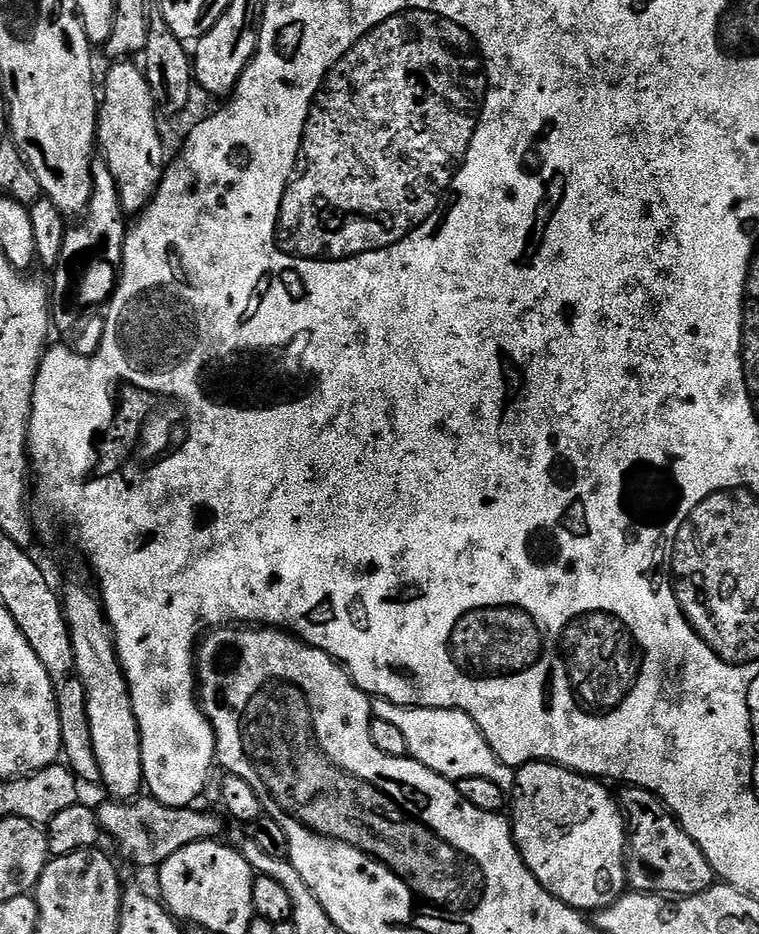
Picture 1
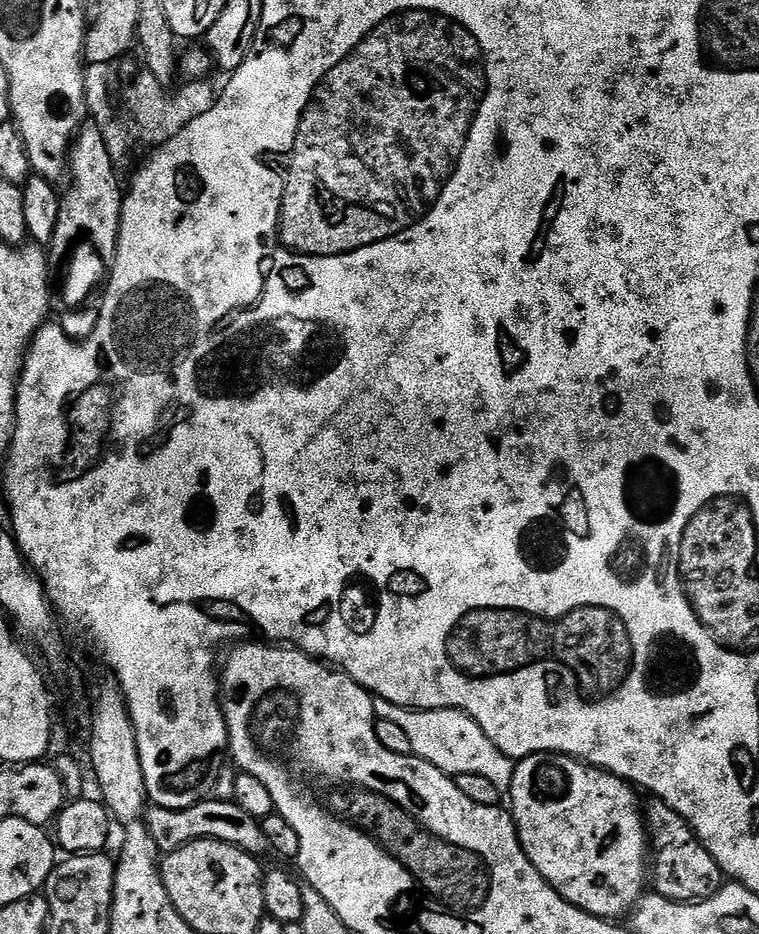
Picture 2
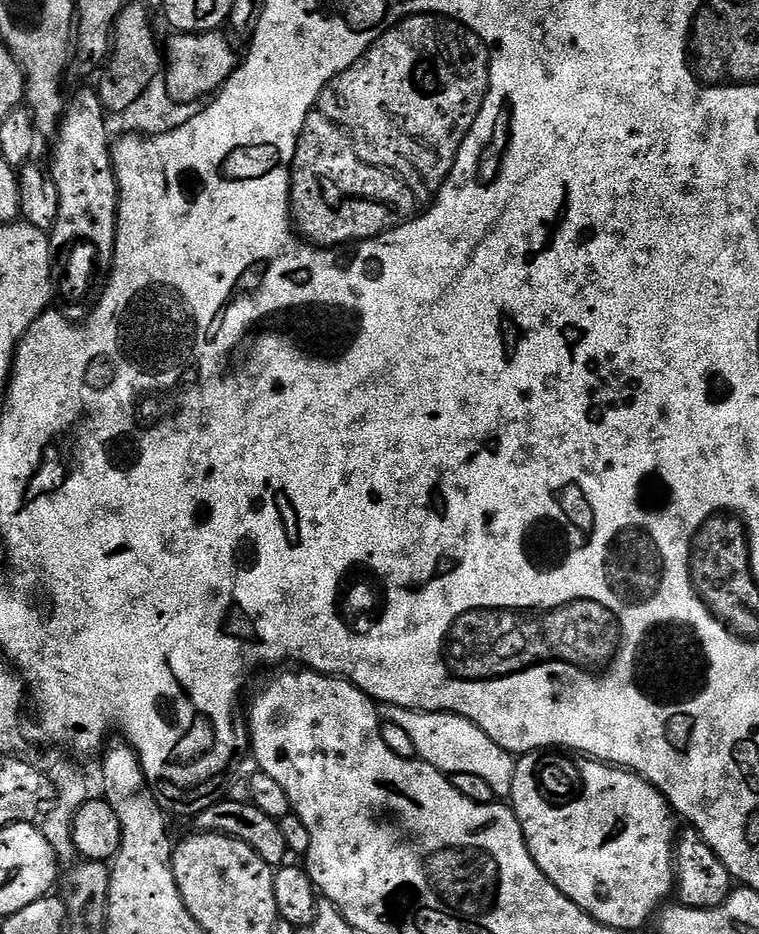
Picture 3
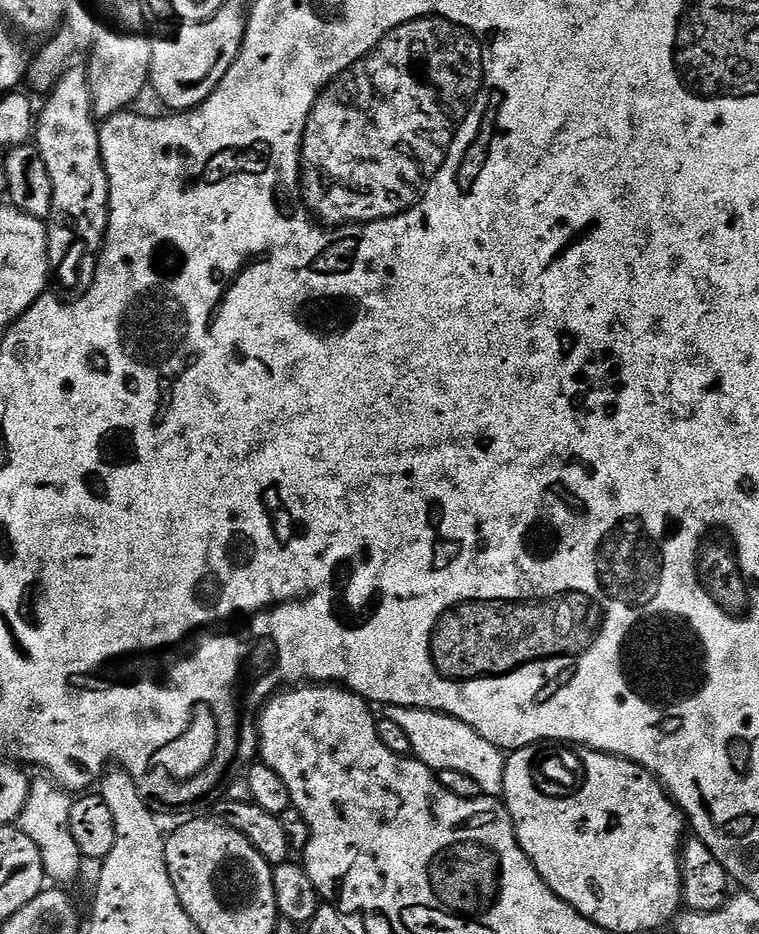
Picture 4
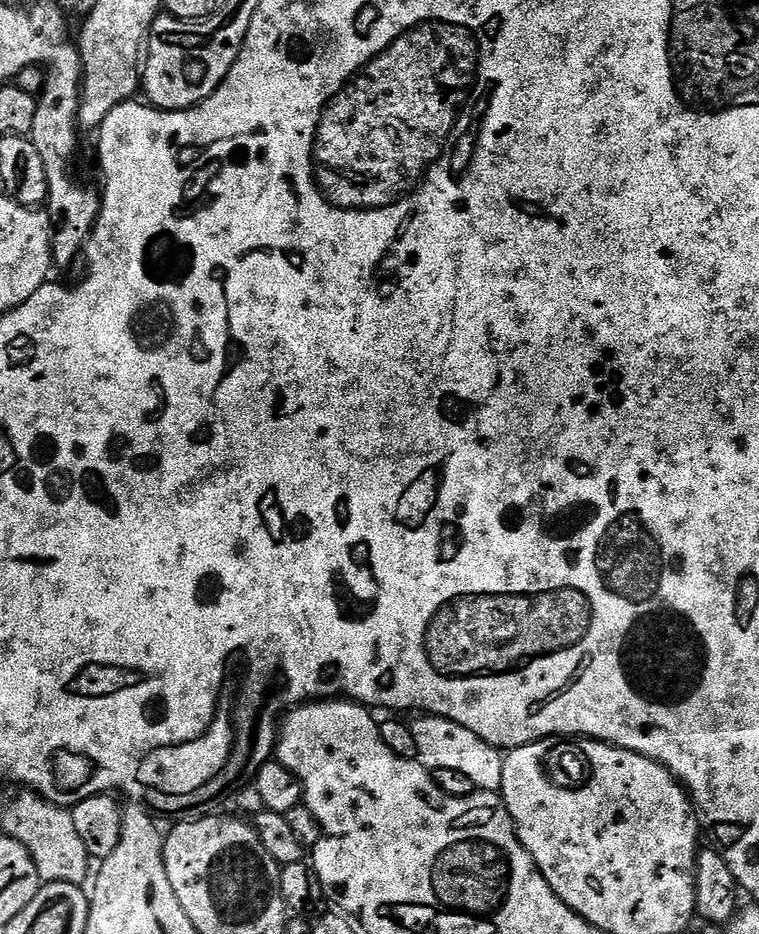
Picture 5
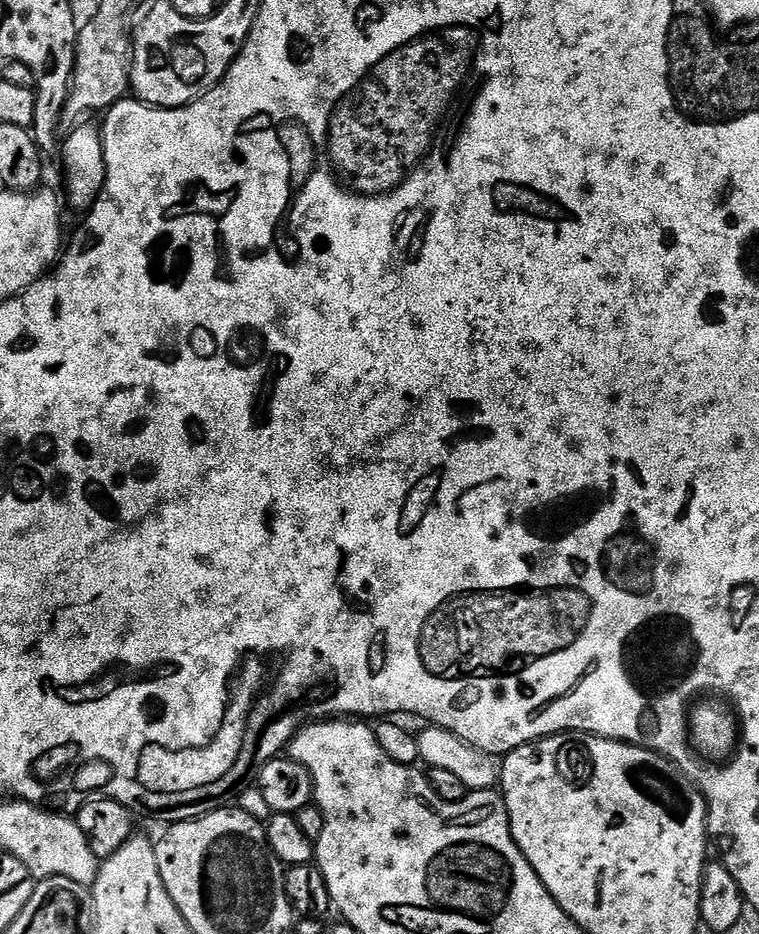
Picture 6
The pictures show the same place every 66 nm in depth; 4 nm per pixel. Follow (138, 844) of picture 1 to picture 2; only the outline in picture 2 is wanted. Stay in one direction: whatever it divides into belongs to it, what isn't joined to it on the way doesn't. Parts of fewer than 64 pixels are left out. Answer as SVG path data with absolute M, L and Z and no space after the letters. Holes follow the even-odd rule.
M200 800L189 803L186 808L161 808L152 806L146 812L146 827L150 838L156 843L161 853L176 852L191 840L221 840L233 844L248 852L251 856L264 858L270 849L261 821L255 816L246 814L235 800Z

